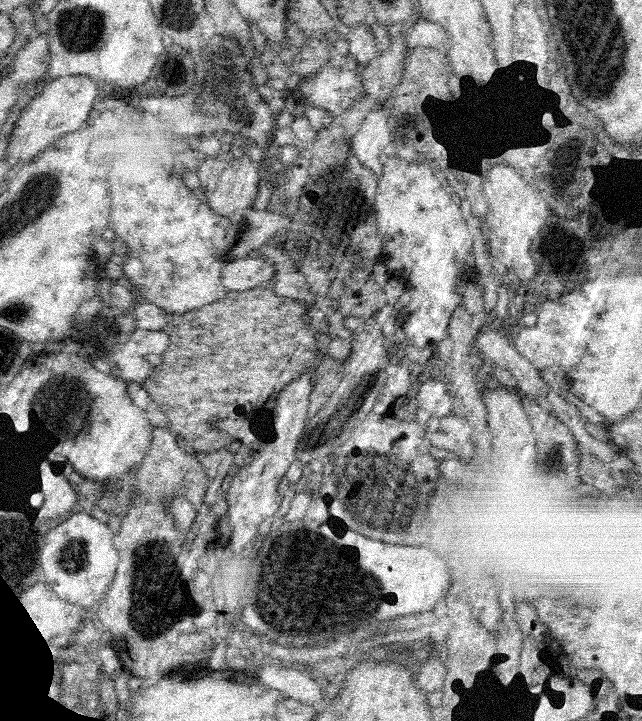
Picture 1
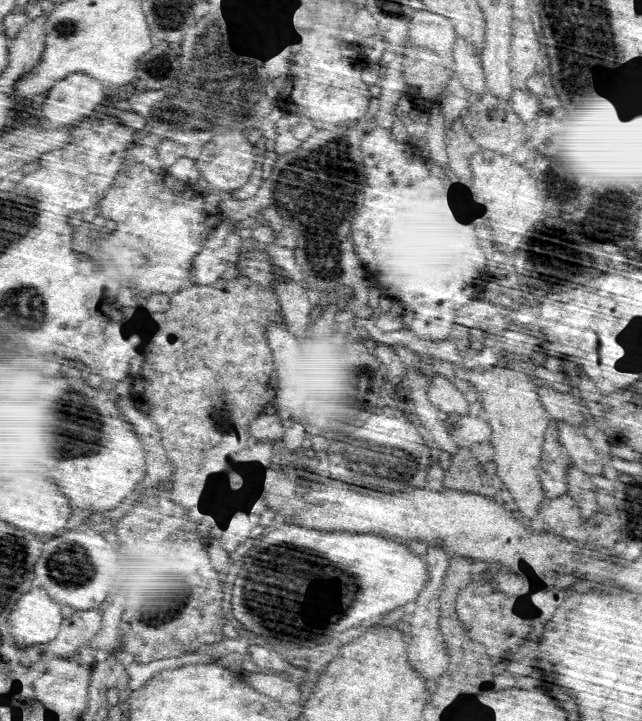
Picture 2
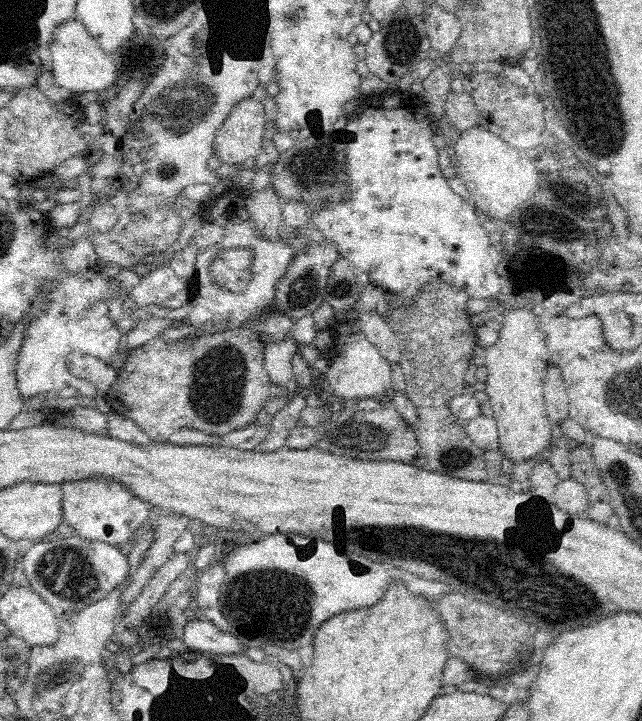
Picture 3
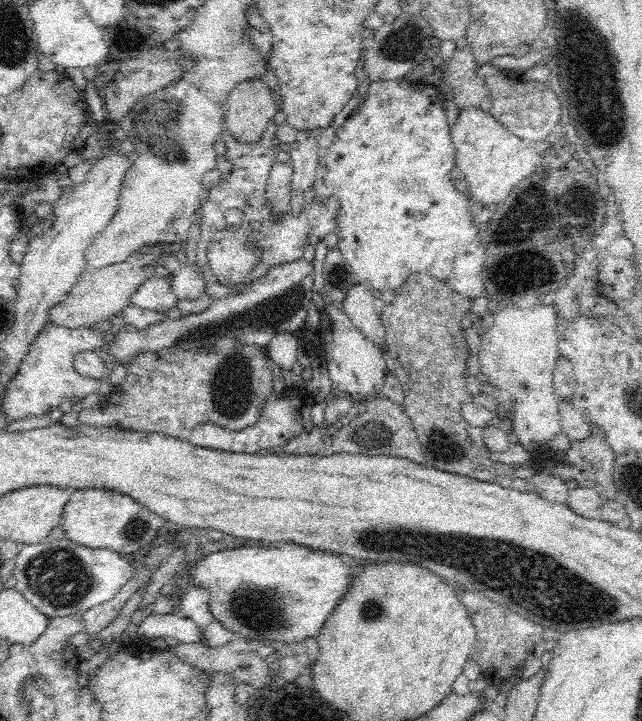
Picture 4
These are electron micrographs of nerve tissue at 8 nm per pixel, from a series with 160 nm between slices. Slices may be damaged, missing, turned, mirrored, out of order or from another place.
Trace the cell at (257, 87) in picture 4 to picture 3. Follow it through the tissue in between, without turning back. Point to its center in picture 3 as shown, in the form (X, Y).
(241, 138)

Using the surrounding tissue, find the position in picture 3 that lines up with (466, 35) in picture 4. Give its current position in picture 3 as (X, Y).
(453, 37)

